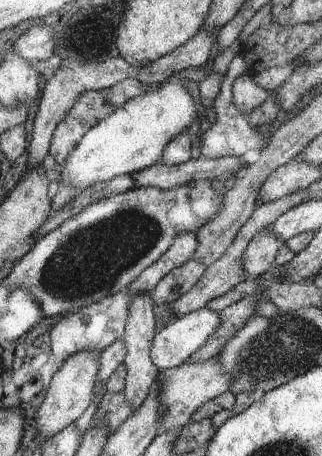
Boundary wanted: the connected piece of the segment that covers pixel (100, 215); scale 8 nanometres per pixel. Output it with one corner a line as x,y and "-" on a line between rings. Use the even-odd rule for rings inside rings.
198,184
194,187
183,185
171,190
152,186
138,187
101,199
36,242
31,252
14,264
12,271
1,284
32,290
36,302
40,302
43,307
44,317
59,317
87,308
127,288
144,270
155,265
171,249
181,233
197,232
216,218
222,209
223,198
219,198
209,184

